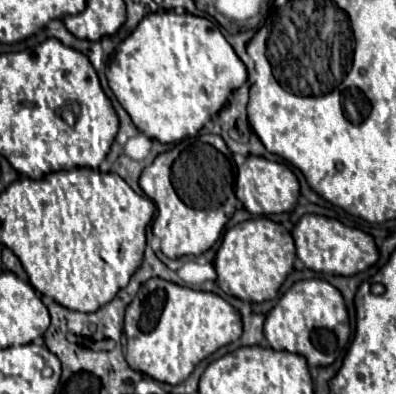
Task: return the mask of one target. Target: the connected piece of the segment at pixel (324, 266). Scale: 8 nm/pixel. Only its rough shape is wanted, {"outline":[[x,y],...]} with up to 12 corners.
{"outline":[[303,215],[297,257],[317,273],[355,275],[379,259],[369,233]]}

